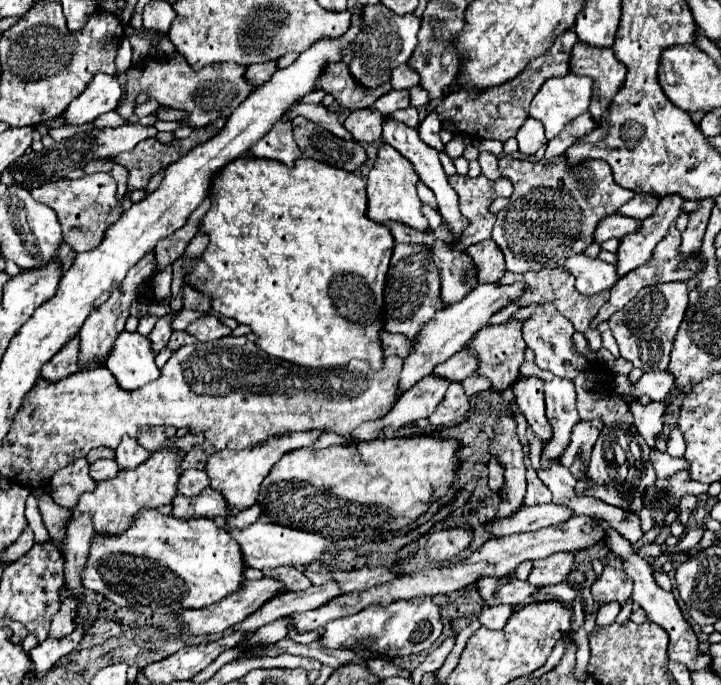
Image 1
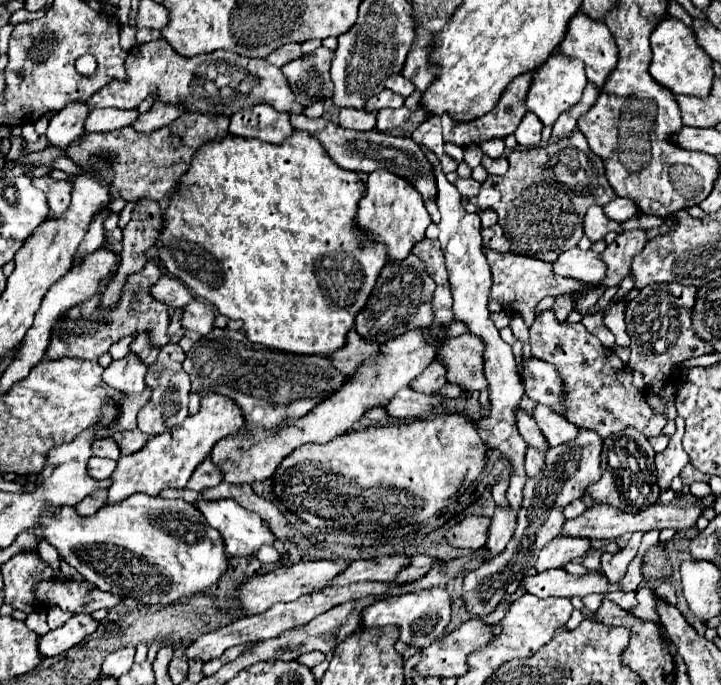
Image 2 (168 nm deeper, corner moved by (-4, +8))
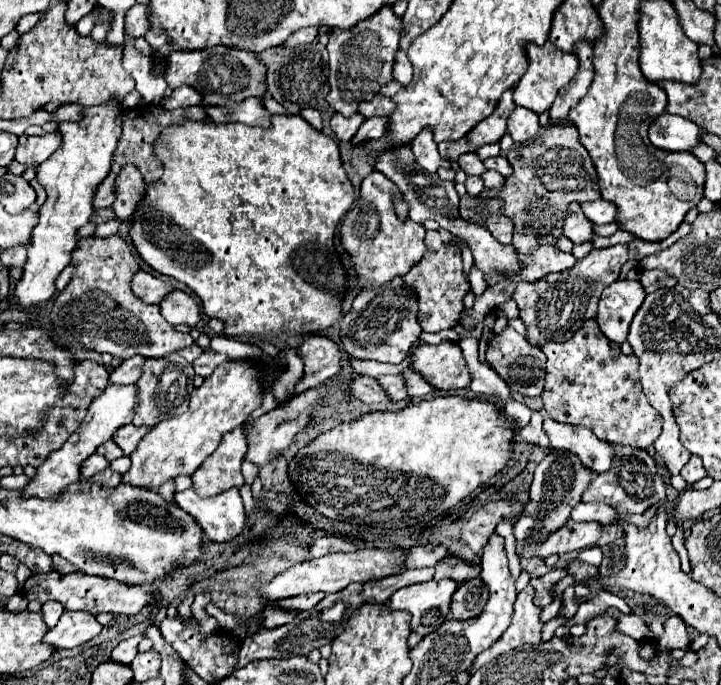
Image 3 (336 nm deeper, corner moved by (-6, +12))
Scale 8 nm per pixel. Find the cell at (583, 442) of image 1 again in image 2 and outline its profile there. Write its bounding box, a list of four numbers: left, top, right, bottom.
[462,430,602,618]

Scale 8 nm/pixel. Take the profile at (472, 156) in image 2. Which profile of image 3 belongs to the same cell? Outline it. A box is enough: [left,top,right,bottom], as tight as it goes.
[458,152,486,176]

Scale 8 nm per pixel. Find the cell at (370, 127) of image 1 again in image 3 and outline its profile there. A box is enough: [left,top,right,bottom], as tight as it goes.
[330,114,364,140]

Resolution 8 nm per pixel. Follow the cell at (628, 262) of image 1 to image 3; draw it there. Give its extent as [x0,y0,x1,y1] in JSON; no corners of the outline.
[514,244,628,346]

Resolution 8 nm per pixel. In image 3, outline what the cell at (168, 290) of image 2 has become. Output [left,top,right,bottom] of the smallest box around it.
[132,270,174,304]

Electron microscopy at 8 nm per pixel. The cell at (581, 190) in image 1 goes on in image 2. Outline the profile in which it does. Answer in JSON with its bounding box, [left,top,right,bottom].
[474,130,616,262]

